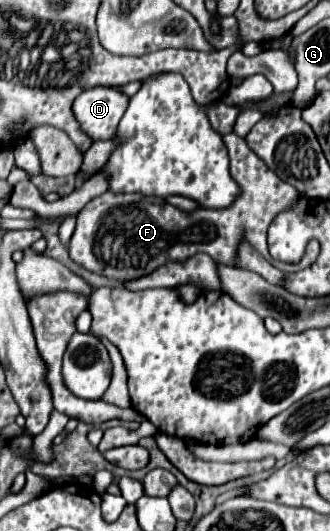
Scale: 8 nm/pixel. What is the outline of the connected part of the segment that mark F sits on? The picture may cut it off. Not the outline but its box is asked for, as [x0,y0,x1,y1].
[69,132,299,282]

